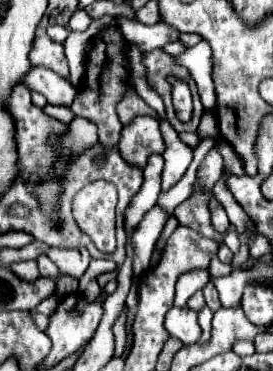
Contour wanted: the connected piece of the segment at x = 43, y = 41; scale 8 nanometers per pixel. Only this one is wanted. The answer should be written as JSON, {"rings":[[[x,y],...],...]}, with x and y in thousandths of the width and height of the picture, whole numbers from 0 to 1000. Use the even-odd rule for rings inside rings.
{"rings":[[[172,94],[128,100],[114,143],[106,143],[106,164],[114,175],[158,175],[216,197],[223,208],[253,208],[253,181],[245,181],[245,159],[231,143],[231,121],[187,111]]]}

